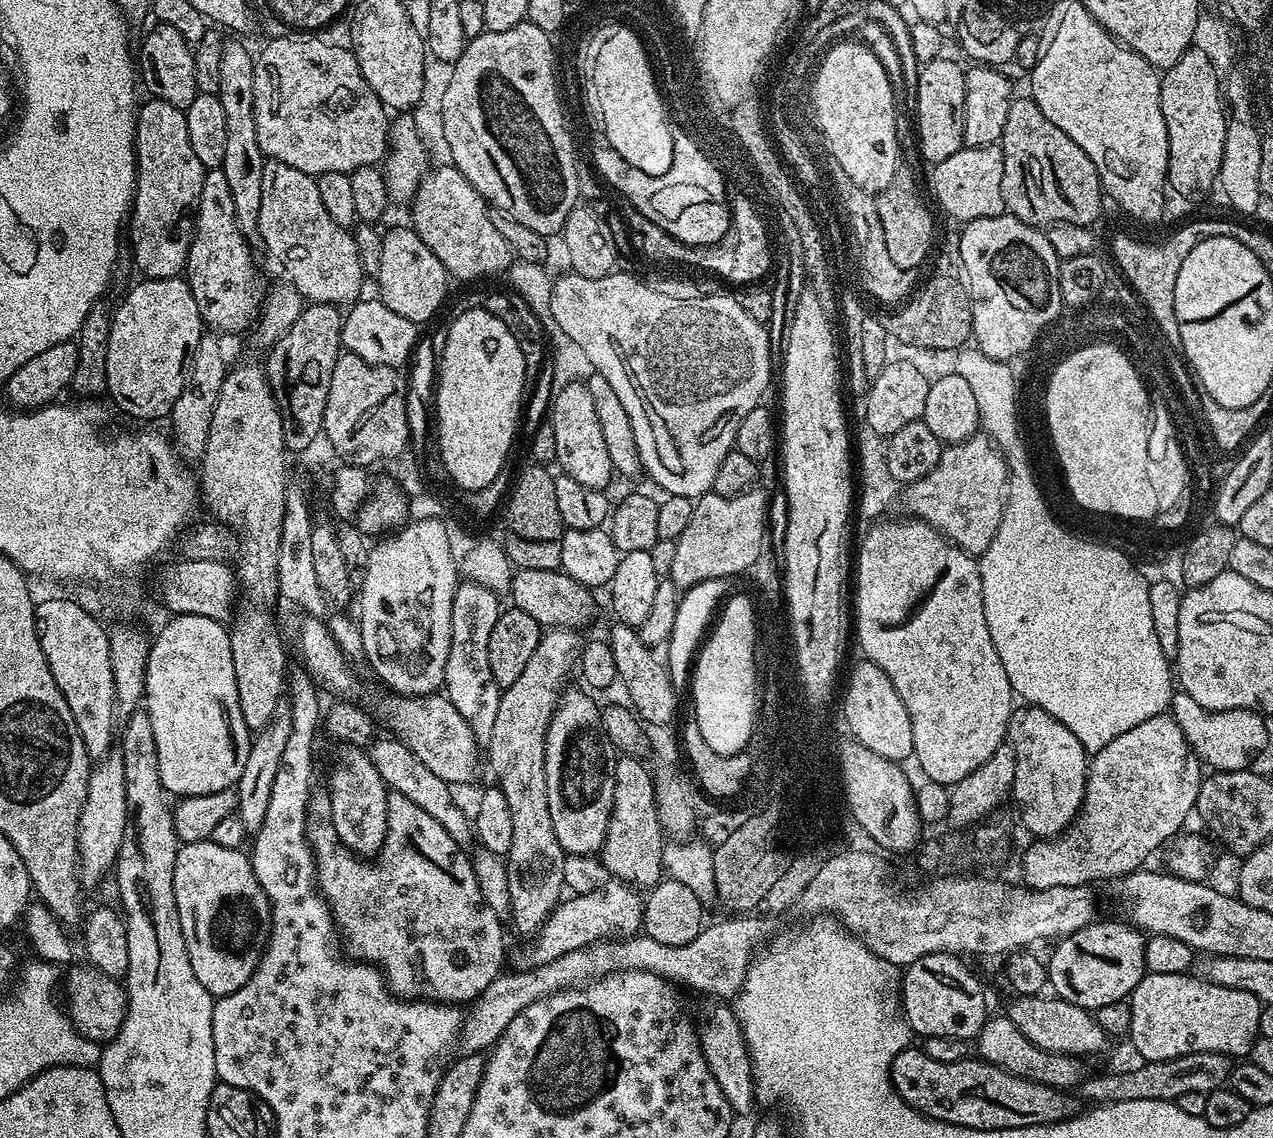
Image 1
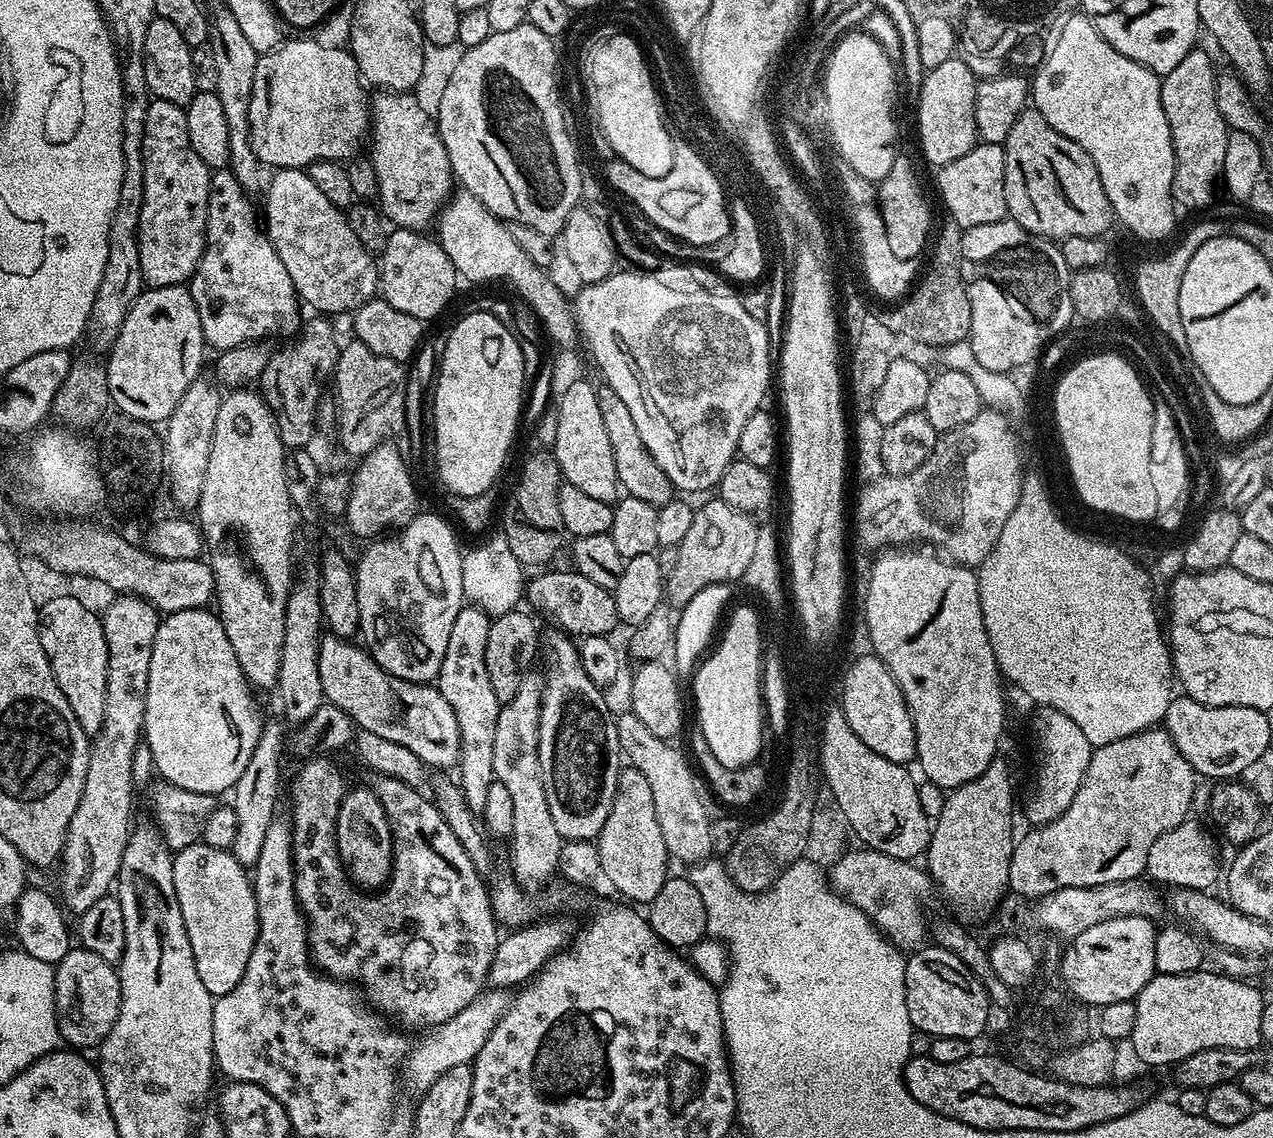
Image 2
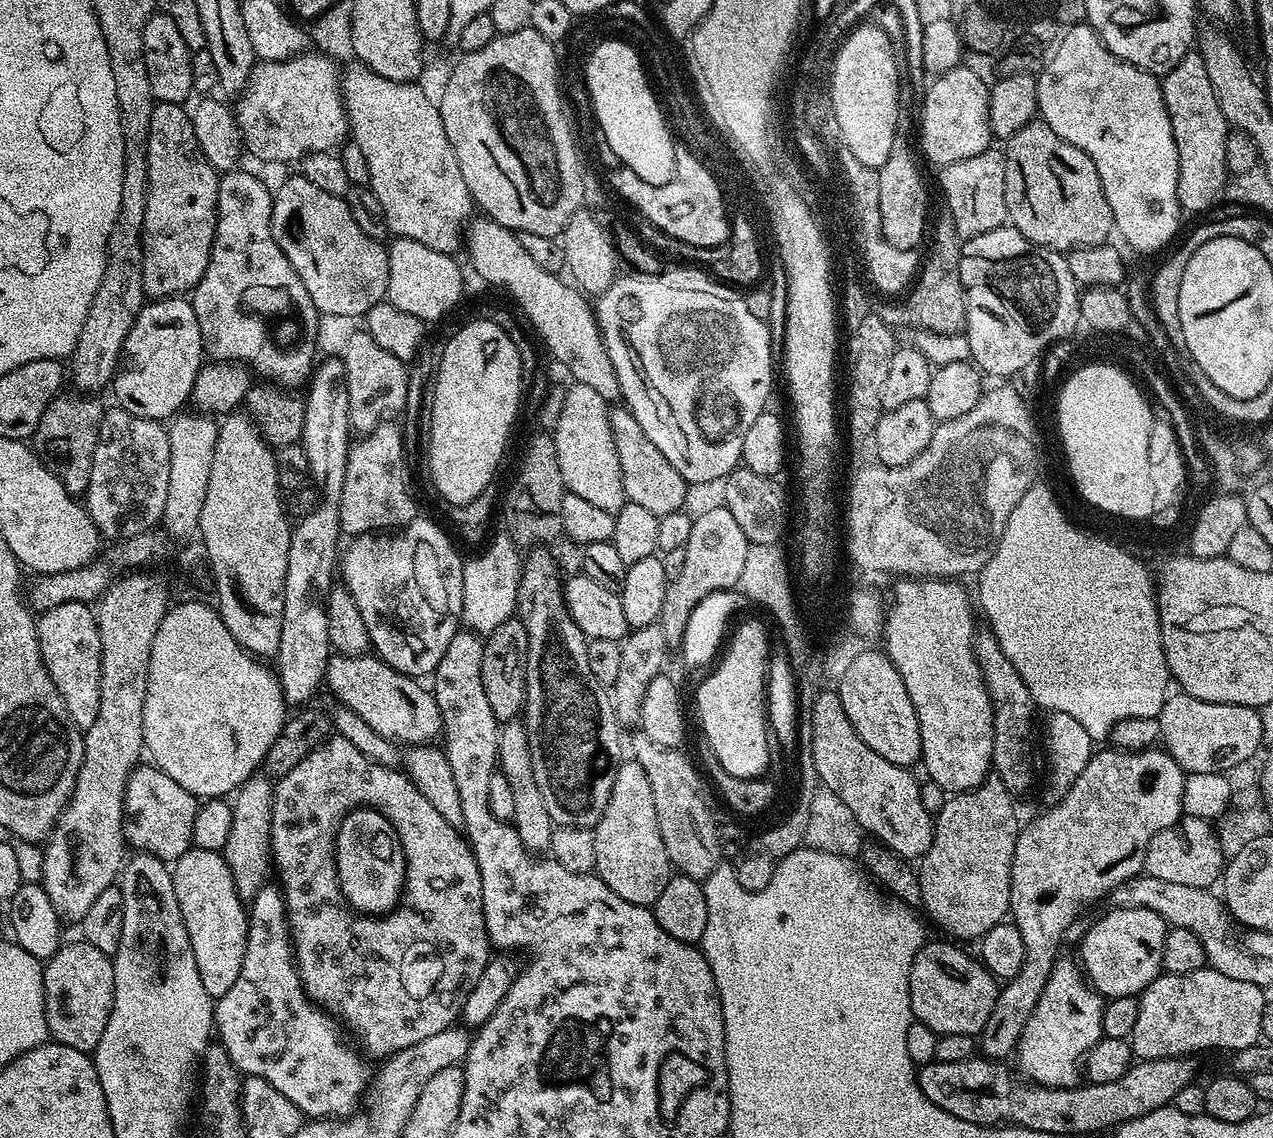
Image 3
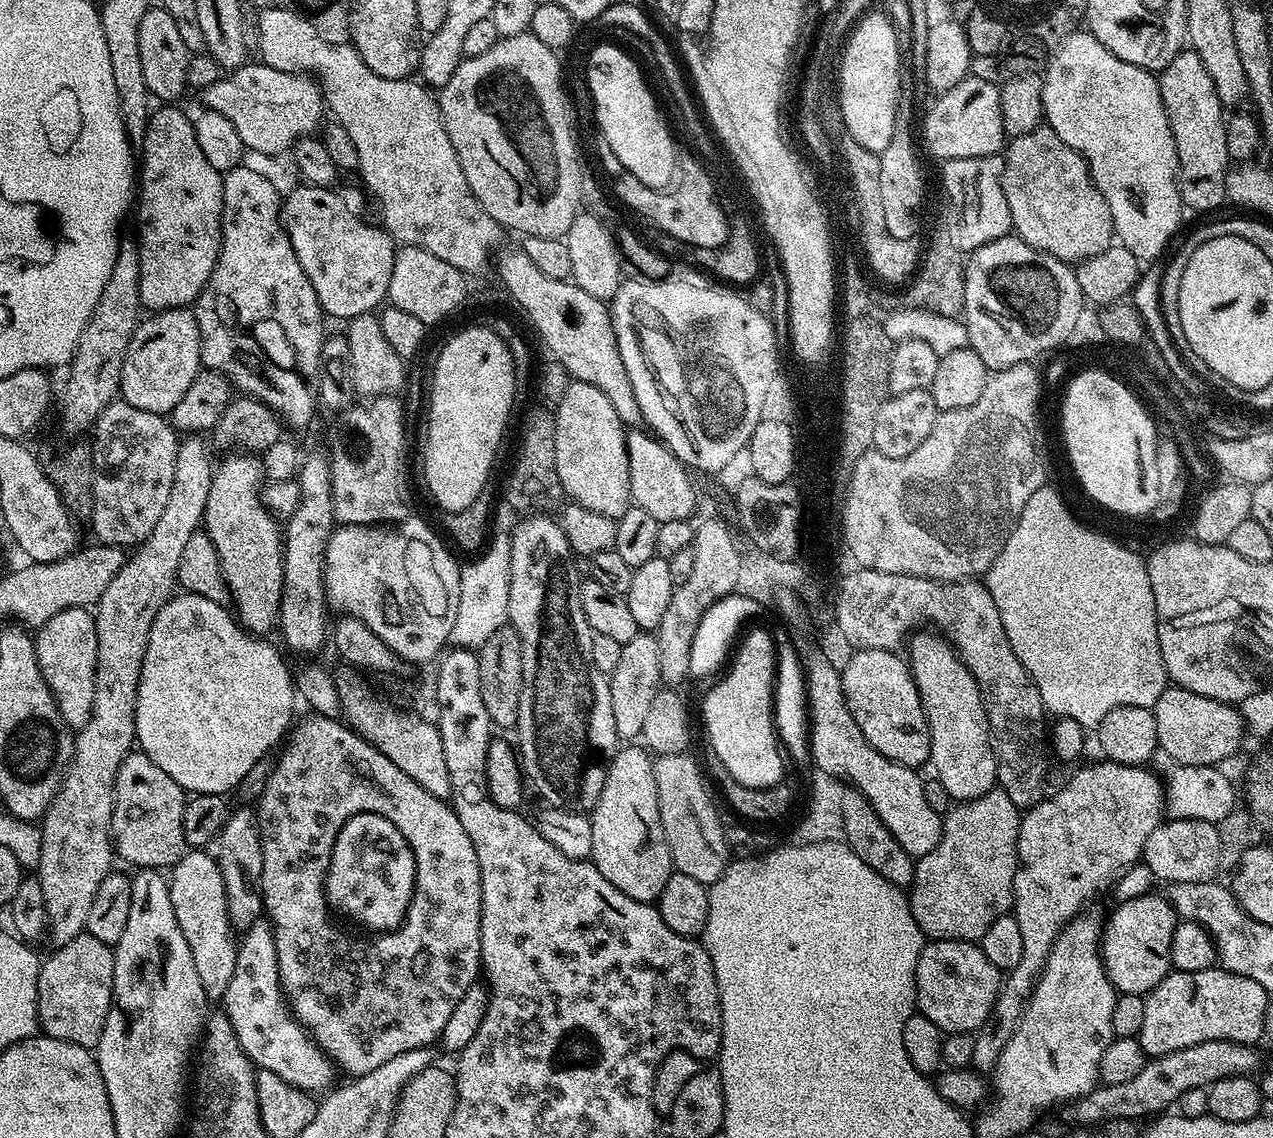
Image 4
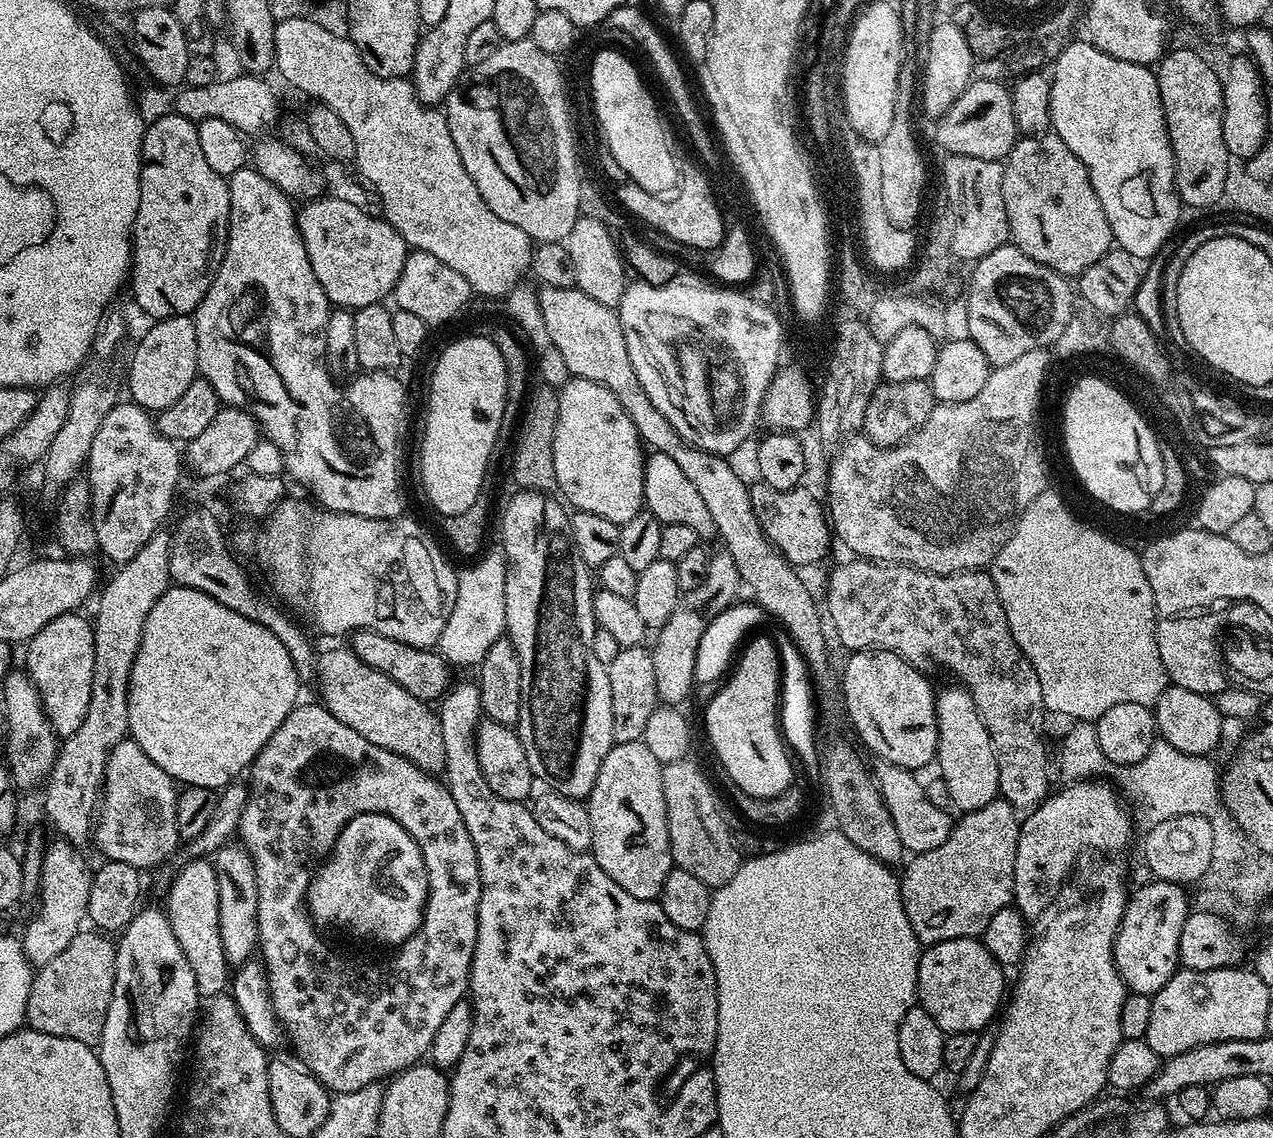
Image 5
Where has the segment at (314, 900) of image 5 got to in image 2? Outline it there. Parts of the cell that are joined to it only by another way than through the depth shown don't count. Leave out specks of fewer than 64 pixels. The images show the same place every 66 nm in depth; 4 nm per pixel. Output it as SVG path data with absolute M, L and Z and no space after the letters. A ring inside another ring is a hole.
M349 787L345 791L336 819L336 845L340 851L340 861L344 863L353 884L364 890L379 890L389 883L392 875L392 826L388 823L382 802L371 787Z

